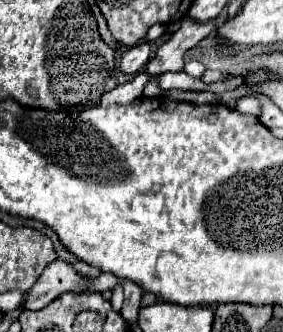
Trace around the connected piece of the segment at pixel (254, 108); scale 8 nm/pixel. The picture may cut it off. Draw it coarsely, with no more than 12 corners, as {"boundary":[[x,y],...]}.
{"boundary":[[242,98],[236,110],[258,116],[260,104],[256,98]]}

